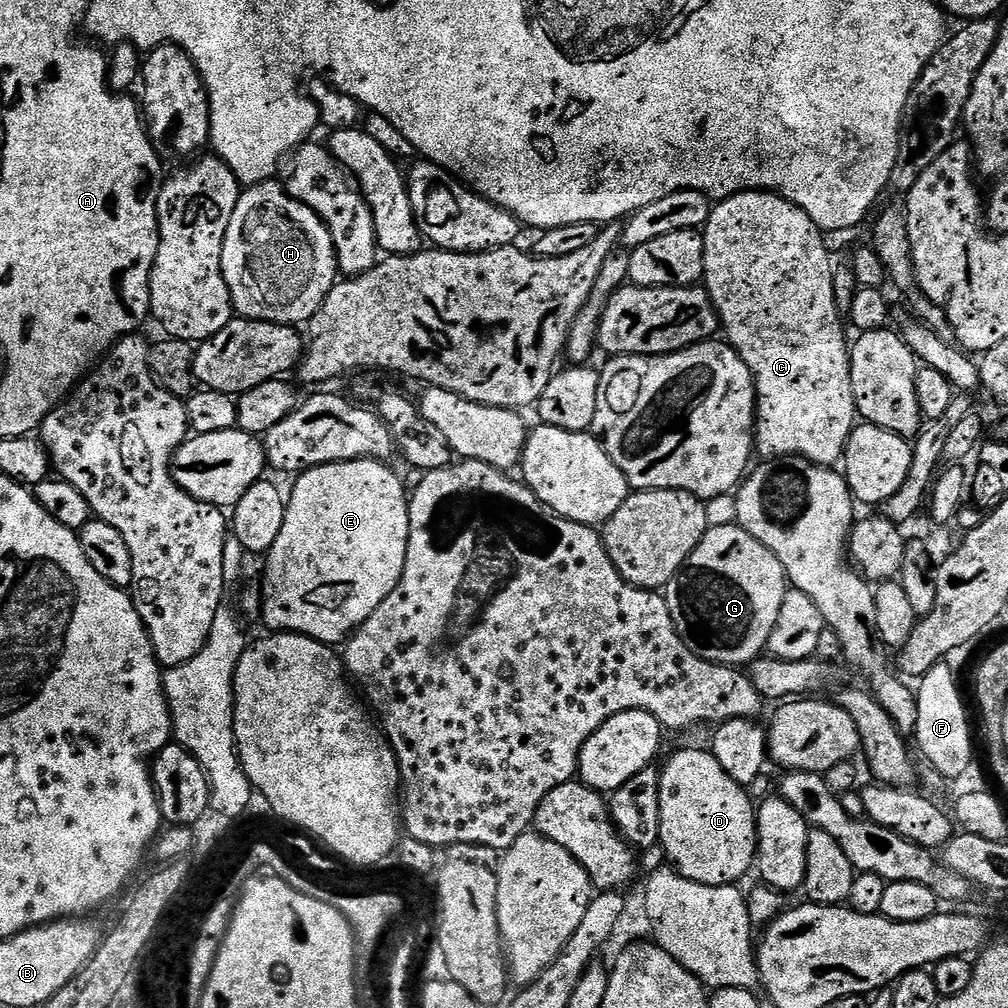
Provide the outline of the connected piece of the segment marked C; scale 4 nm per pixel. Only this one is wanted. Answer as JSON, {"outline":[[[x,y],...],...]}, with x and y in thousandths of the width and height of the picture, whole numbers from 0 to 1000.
{"outline":[[[733,190],[713,199],[703,212],[703,218],[696,225],[698,236],[698,272],[697,285],[700,287],[706,302],[710,305],[710,313],[714,314],[716,329],[721,340],[740,359],[746,368],[750,380],[750,424],[748,426],[748,444],[755,448],[758,454],[773,454],[775,452],[795,452],[809,460],[829,462],[837,455],[837,443],[843,435],[846,425],[851,420],[851,410],[847,399],[847,383],[843,379],[843,337],[837,334],[837,321],[833,318],[835,307],[827,296],[827,280],[825,271],[827,261],[821,255],[821,246],[817,243],[818,231],[796,209],[791,202],[778,198],[768,190]]]}

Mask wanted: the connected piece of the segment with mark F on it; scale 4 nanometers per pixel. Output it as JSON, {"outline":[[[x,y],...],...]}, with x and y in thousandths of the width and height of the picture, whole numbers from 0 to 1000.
{"outline":[[[933,656],[912,674],[909,683],[911,716],[907,733],[918,752],[938,772],[950,772],[962,762],[966,752],[964,726],[948,671],[939,656]]]}

